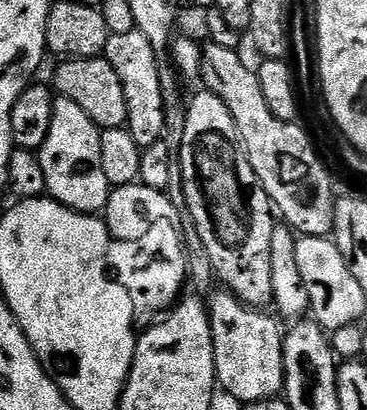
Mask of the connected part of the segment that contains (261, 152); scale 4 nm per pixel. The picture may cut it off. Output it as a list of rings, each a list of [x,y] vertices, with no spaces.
[[[210,41],[204,42],[202,48],[199,70],[202,86],[217,93],[217,97],[225,101],[229,113],[233,113],[243,152],[247,154],[253,173],[257,173],[282,222],[300,236],[330,236],[335,229],[337,194],[331,184],[331,175],[322,157],[315,152],[315,143],[307,136],[306,129],[299,127],[298,122],[286,123],[273,117],[265,105],[265,93],[261,93],[258,70],[250,67],[239,51],[224,49],[222,45]]]

